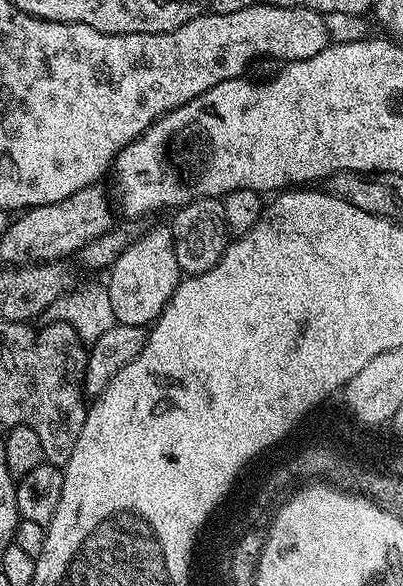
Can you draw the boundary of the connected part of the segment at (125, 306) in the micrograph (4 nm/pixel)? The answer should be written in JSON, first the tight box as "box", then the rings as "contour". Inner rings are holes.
{"box":[106,225,182,327],"contour":[[[171,225],[156,226],[153,230],[146,231],[141,238],[133,237],[127,248],[112,261],[106,277],[108,277],[106,285],[110,292],[110,304],[114,308],[117,322],[151,327],[182,281],[178,256],[174,256]]]}

